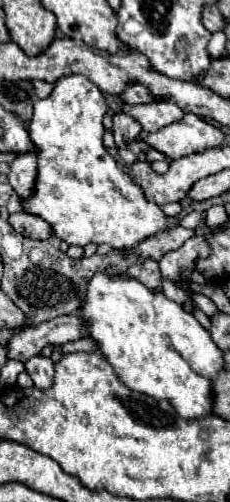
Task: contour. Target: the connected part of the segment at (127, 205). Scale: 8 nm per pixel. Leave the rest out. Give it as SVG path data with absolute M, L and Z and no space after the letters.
M68 75L56 81L54 91L46 99L34 101L34 117L28 125L30 139L38 153L38 173L34 193L26 199L20 199L24 213L44 219L56 237L68 245L84 247L88 243L106 243L112 249L132 249L142 239L156 235L168 227L168 217L156 203L150 203L144 197L140 185L118 167L116 159L104 149L102 135L104 125L102 117L108 111L102 91L84 75Z

